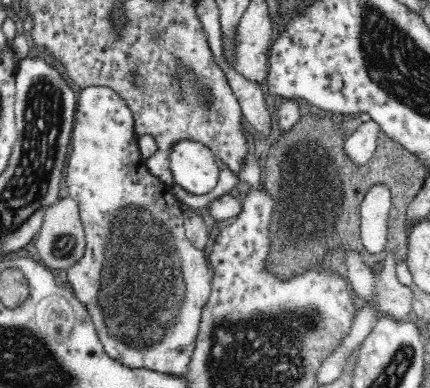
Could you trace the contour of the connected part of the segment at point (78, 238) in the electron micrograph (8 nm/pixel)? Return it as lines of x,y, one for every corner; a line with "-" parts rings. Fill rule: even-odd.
72,197
58,199
56,204
46,210
42,228
37,235
34,244
40,262
49,269
56,268
56,270
63,270
64,272
71,269
83,259
87,245
78,203

